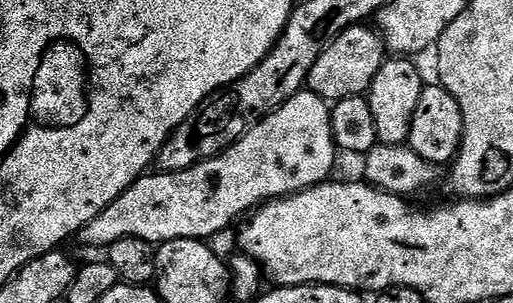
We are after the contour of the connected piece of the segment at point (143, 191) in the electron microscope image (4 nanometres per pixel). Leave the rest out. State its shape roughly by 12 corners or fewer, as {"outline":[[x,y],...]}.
{"outline":[[305,88],[218,157],[149,172],[84,226],[101,248],[212,240],[329,181],[332,106]]}

